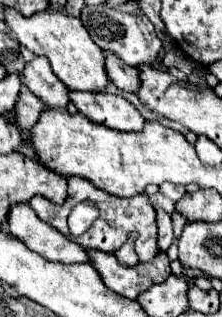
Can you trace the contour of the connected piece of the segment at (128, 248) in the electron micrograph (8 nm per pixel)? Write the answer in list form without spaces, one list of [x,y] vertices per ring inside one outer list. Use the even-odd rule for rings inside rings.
[[[130,237],[118,251],[114,251],[114,255],[116,255],[118,263],[128,265],[128,267],[138,263],[138,257],[136,257],[136,251],[134,251],[134,237]]]

